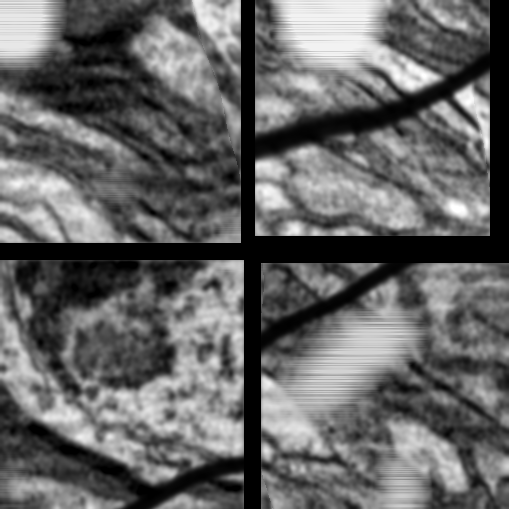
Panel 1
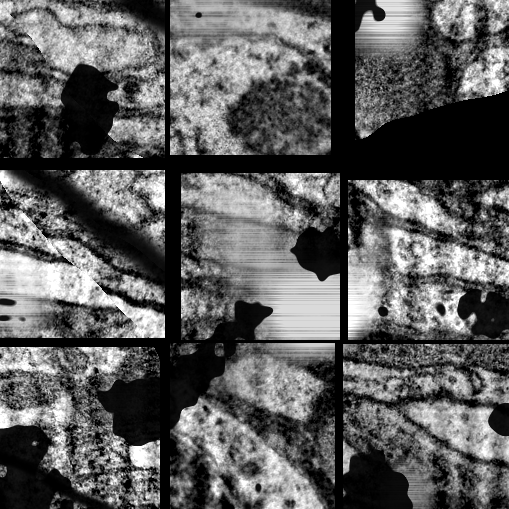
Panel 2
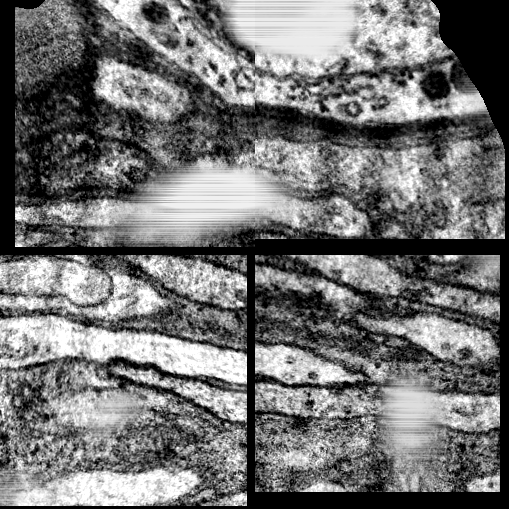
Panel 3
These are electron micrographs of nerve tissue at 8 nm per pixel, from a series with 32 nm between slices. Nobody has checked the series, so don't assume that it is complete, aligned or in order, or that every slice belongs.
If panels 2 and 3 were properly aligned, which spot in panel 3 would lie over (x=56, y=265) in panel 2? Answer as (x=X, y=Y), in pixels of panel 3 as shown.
(x=195, y=372)

